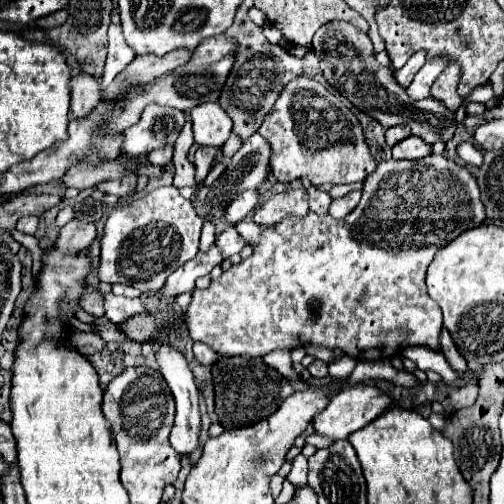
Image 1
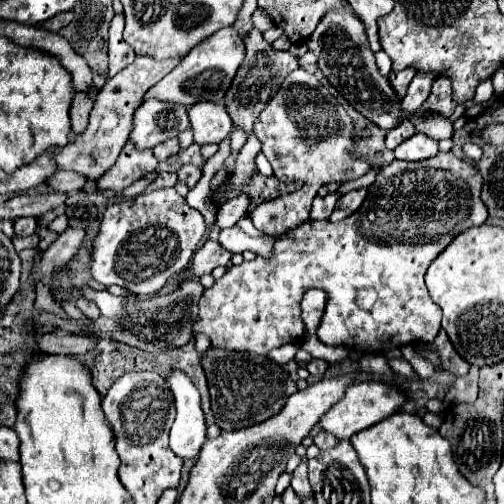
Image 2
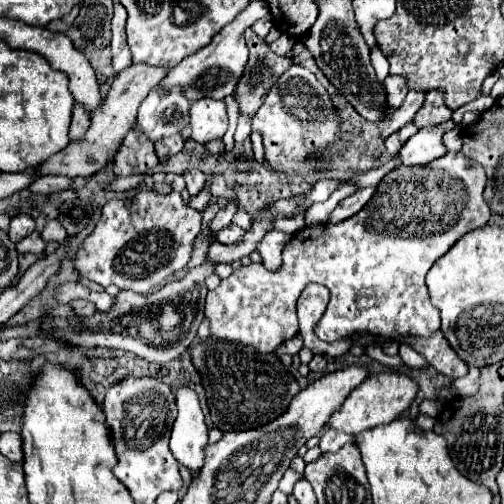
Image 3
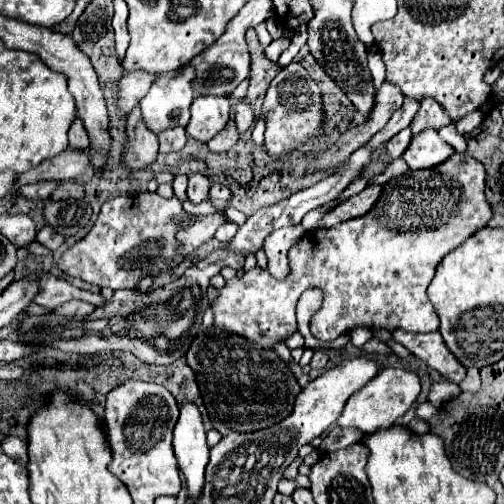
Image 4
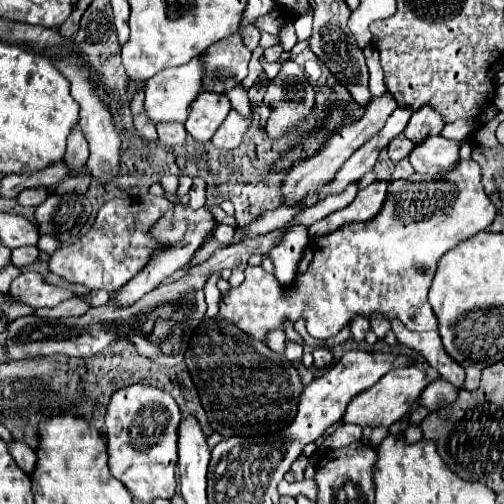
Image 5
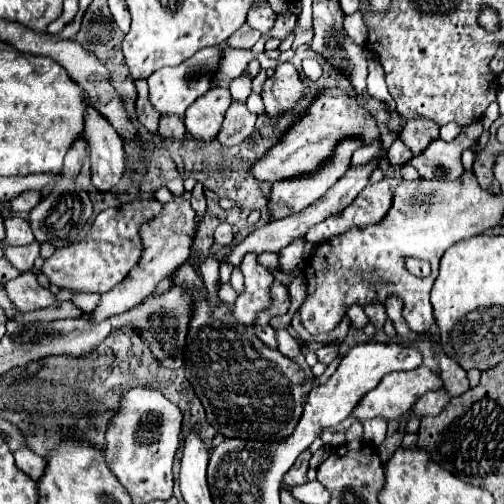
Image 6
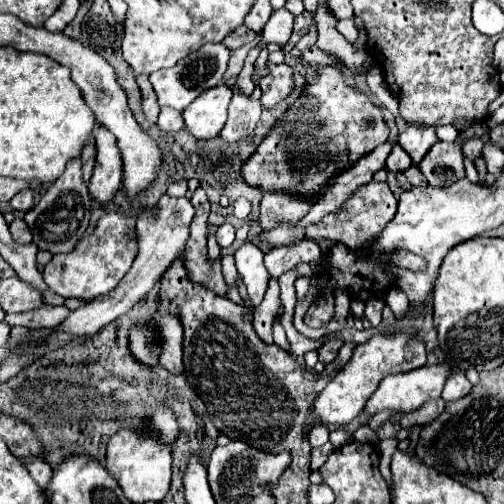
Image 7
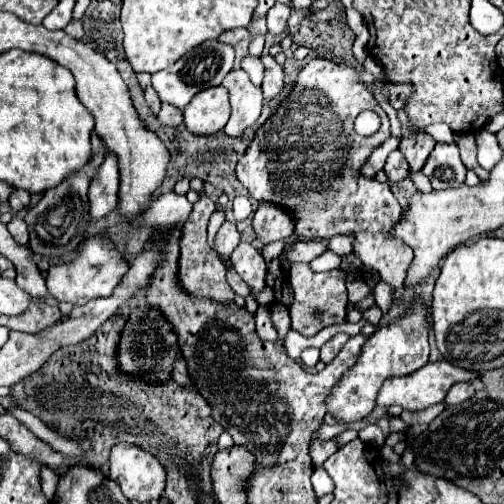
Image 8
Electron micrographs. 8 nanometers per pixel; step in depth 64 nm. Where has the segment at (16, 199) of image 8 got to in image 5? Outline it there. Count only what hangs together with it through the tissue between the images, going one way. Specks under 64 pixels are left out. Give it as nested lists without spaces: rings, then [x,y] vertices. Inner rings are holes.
[[[24,188],[18,194],[18,202],[22,206],[38,206],[48,198],[48,188]]]

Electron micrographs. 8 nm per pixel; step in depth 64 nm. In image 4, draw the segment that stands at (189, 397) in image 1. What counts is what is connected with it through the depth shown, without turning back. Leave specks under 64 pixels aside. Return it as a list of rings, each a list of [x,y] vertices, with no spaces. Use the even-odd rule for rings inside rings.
[[[186,402],[180,406],[180,418],[174,426],[174,454],[178,468],[184,472],[188,498],[198,498],[204,484],[204,468],[208,464],[206,430],[196,404]]]

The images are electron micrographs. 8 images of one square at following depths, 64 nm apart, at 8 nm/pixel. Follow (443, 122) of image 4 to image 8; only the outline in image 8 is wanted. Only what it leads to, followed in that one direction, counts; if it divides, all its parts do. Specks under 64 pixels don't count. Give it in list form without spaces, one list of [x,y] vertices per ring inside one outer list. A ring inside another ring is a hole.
[[[418,130],[400,140],[400,150],[404,152],[404,156],[410,164],[410,170],[420,170],[434,146],[436,146],[436,140],[430,134],[426,134],[424,130]]]

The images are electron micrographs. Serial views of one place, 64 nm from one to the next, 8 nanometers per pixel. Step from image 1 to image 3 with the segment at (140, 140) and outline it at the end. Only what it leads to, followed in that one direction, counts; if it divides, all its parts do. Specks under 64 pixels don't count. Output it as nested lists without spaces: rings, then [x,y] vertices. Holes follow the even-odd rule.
[[[156,86],[138,108],[136,132],[144,134],[150,142],[180,134],[190,122],[188,110],[190,102],[182,96],[178,88],[160,90]]]

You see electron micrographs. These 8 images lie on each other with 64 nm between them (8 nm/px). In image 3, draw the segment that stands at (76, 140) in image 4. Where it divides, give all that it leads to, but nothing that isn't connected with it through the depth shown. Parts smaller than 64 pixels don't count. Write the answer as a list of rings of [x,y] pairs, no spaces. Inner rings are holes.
[[[74,104],[72,110],[72,124],[70,124],[70,138],[78,140],[84,136],[84,132],[90,126],[90,118],[88,118],[88,110],[82,104]]]

